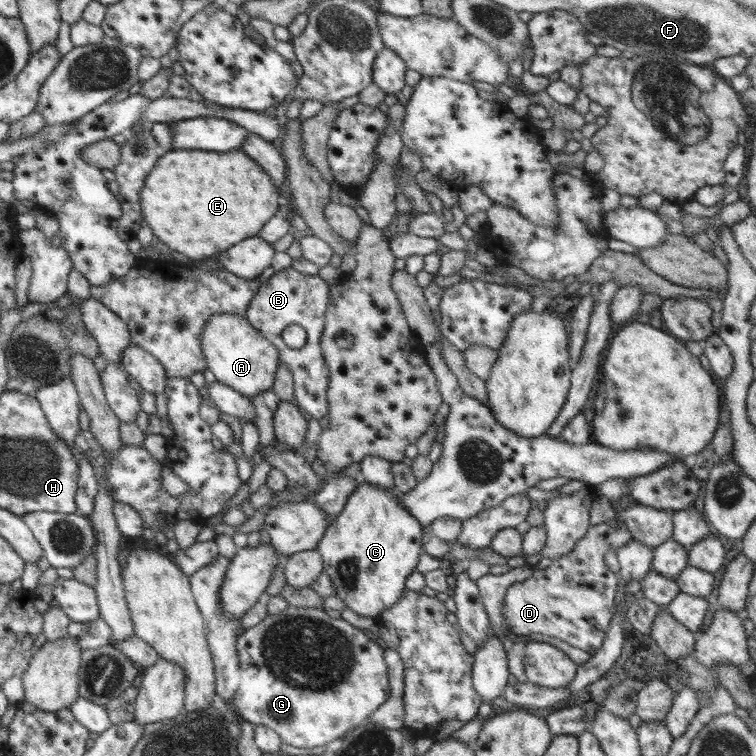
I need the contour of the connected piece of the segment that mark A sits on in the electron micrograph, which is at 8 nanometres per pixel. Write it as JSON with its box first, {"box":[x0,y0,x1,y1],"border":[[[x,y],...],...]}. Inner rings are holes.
{"box":[201,314,280,399],"border":[[[218,314],[209,318],[201,334],[205,363],[216,380],[251,399],[258,393],[271,390],[275,372],[280,366],[278,349],[261,335],[246,317],[235,314]]]}

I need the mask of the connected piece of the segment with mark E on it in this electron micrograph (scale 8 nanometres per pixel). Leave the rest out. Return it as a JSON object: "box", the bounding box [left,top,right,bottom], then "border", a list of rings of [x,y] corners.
{"box":[140,149,281,263],"border":[[[172,149],[156,161],[154,168],[152,168],[145,178],[140,196],[142,218],[144,218],[144,222],[154,230],[153,234],[158,236],[158,240],[162,240],[164,244],[168,244],[172,250],[180,252],[180,254],[176,255],[180,256],[181,259],[189,259],[191,262],[199,263],[204,259],[223,253],[224,250],[228,250],[230,246],[242,242],[244,238],[252,238],[253,236],[259,235],[261,230],[267,227],[270,218],[278,213],[278,207],[280,206],[278,198],[280,198],[281,194],[279,193],[279,188],[274,184],[273,178],[253,158],[250,158],[245,152],[242,152],[241,149],[229,150],[225,153],[200,149]]]}

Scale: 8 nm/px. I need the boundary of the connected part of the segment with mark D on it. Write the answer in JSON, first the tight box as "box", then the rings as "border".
{"box":[502,518,632,655],"border":[[[618,518],[604,522],[600,525],[590,525],[587,533],[576,542],[574,550],[566,556],[552,559],[552,564],[545,569],[533,569],[533,576],[528,580],[515,582],[508,587],[503,600],[502,612],[508,628],[513,634],[529,636],[531,634],[544,634],[558,638],[570,646],[585,650],[591,655],[596,652],[606,638],[613,611],[615,608],[615,594],[617,593],[618,575],[606,566],[604,556],[608,551],[616,552],[622,544],[632,539],[625,522]]]}

